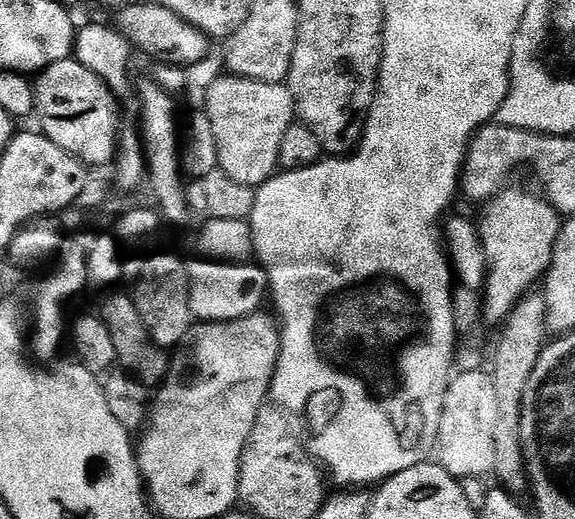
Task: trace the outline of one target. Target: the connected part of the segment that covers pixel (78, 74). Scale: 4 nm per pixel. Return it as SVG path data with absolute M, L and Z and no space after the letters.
M73 57L60 60L33 79L34 114L42 121L41 133L52 144L64 148L72 156L82 161L83 166L102 166L113 159L120 137L118 126L119 99L108 88L96 72L84 68Z

